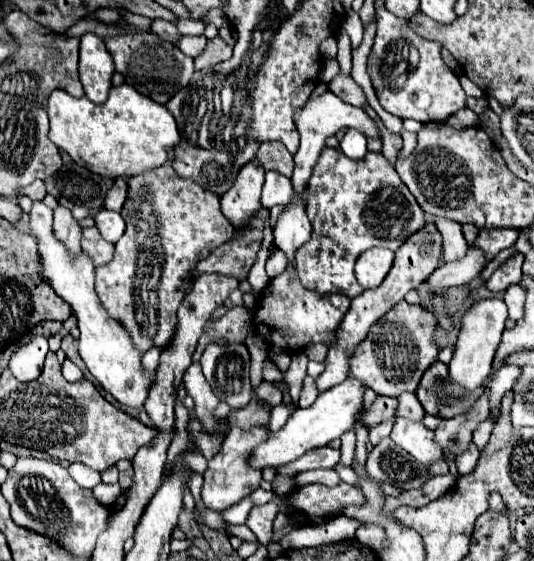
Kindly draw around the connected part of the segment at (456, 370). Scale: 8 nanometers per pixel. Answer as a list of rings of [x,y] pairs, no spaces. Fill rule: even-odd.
[[[486,298],[486,300],[476,300],[462,316],[460,322],[460,332],[458,332],[458,342],[454,348],[454,356],[448,364],[452,380],[456,380],[466,392],[472,392],[480,388],[492,370],[492,360],[496,354],[496,348],[500,344],[500,336],[504,332],[504,322],[508,318],[506,304],[502,298]]]

